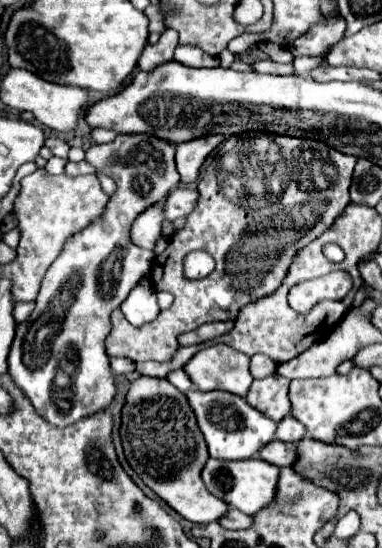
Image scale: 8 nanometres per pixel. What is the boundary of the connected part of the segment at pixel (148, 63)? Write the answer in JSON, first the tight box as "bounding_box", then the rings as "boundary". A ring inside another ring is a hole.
{"bounding_box":[139,29,179,71],"boundary":[[[167,29],[167,31],[161,35],[161,39],[159,39],[157,45],[147,45],[147,47],[145,47],[143,55],[139,57],[139,69],[141,69],[141,71],[151,71],[151,69],[155,69],[157,65],[163,65],[163,63],[173,61],[173,51],[175,51],[177,43],[179,43],[177,31]]]}

